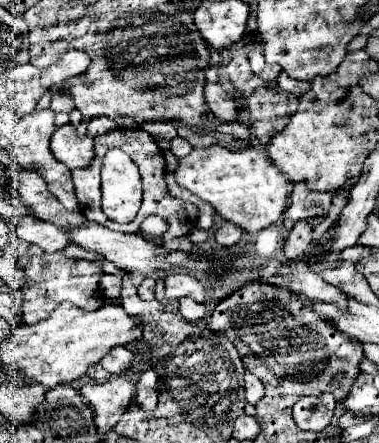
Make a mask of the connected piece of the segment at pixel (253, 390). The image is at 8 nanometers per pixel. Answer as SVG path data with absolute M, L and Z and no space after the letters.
M249 371L245 373L245 393L247 393L247 401L253 403L253 405L265 395L265 387L263 387L261 379L255 377L255 375L249 373Z

